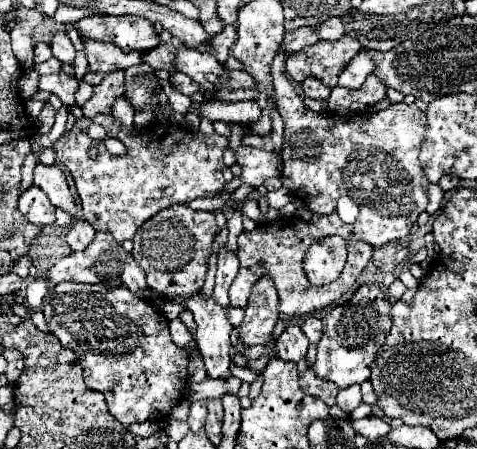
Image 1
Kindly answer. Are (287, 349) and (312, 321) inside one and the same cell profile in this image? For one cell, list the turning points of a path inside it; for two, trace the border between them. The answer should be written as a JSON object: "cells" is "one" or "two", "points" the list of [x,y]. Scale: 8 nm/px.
{"cells":"two","points":[[299,323],[302,327],[302,330],[304,331],[304,334],[306,334],[308,340],[311,343]]}

